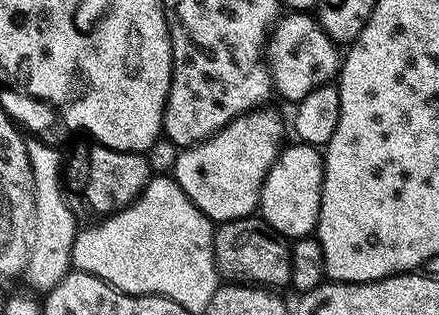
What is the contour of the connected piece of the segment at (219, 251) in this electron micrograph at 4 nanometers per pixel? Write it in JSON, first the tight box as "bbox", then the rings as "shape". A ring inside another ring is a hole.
{"bbox":[213,215,291,290],"shape":[[[252,215],[222,222],[214,230],[213,251],[215,267],[220,278],[227,283],[246,283],[282,290],[291,284],[291,241],[282,237],[262,216]]]}

